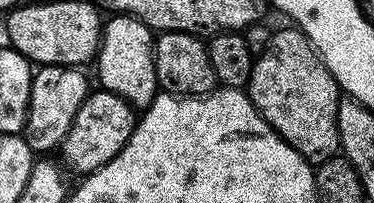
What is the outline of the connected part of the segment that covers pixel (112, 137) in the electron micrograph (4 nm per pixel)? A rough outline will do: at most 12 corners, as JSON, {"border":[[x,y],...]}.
{"border":[[92,90],[63,138],[62,166],[86,177],[113,161],[137,115]]}

